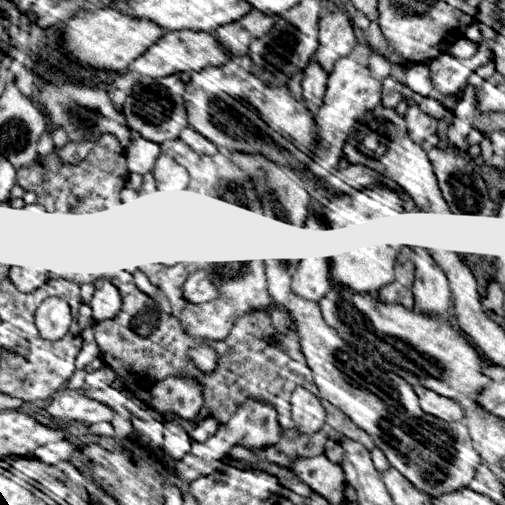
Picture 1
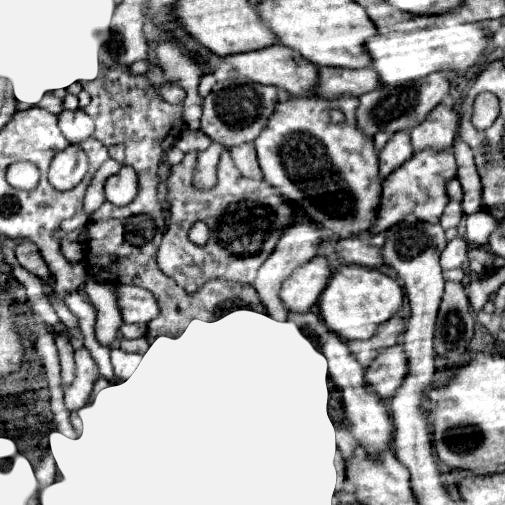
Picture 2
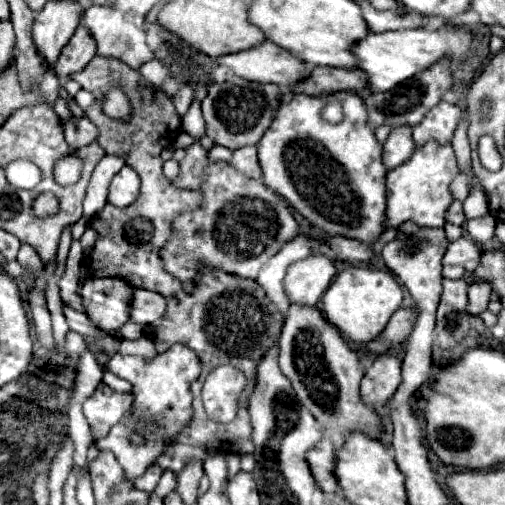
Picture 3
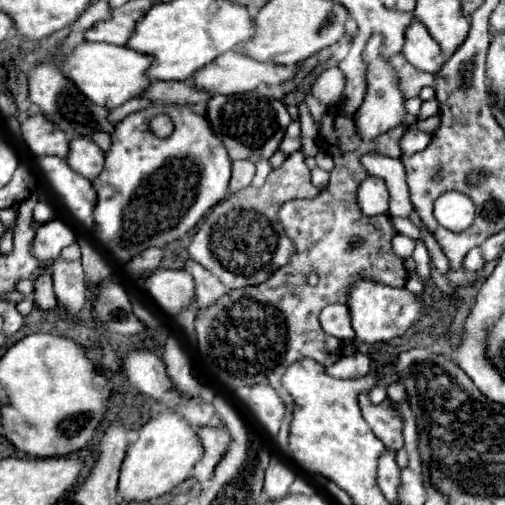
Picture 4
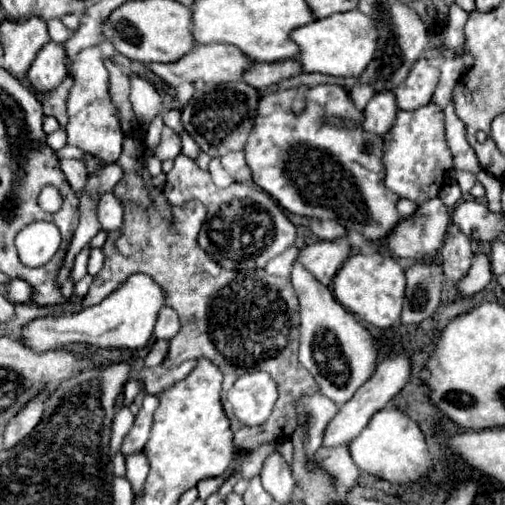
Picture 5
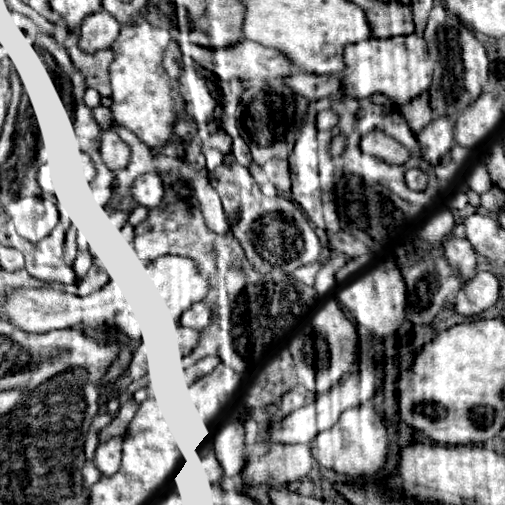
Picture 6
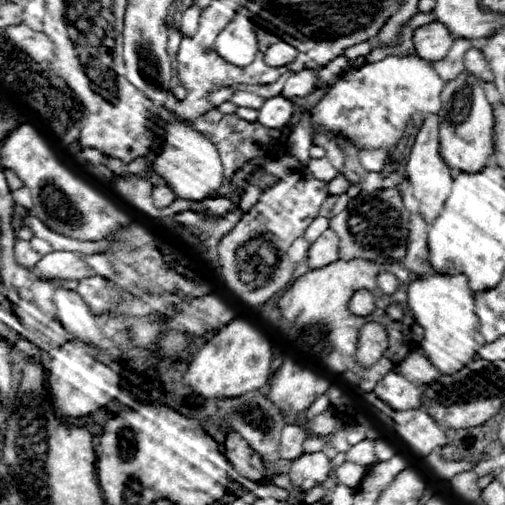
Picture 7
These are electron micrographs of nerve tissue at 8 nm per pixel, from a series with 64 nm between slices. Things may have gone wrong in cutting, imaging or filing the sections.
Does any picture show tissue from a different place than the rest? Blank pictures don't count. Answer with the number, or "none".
none

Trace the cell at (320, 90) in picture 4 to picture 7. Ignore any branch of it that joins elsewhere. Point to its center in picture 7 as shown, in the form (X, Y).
(374, 161)

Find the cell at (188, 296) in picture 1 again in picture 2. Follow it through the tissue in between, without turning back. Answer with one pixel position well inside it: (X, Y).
(199, 233)

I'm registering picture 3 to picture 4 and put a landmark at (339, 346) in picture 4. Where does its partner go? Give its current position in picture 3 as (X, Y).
(149, 333)

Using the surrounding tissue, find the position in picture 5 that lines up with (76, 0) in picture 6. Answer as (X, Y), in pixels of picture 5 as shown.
(22, 32)

